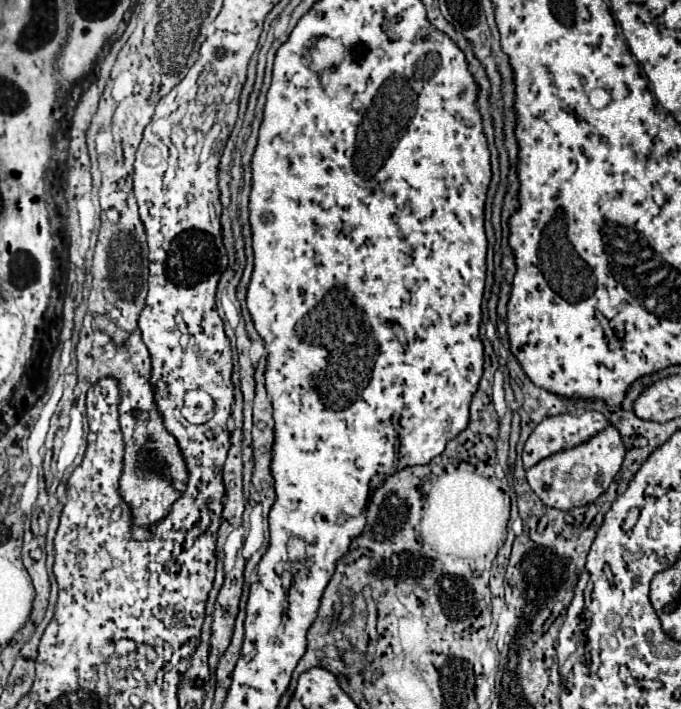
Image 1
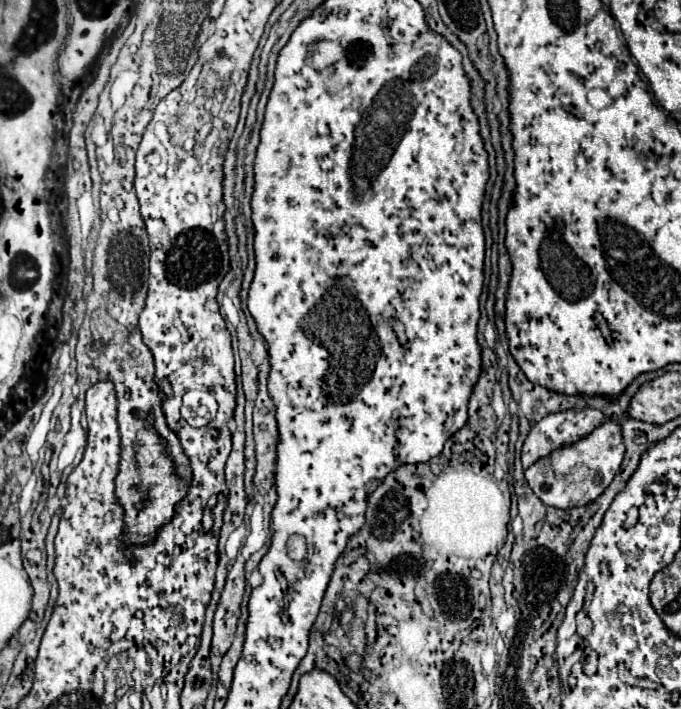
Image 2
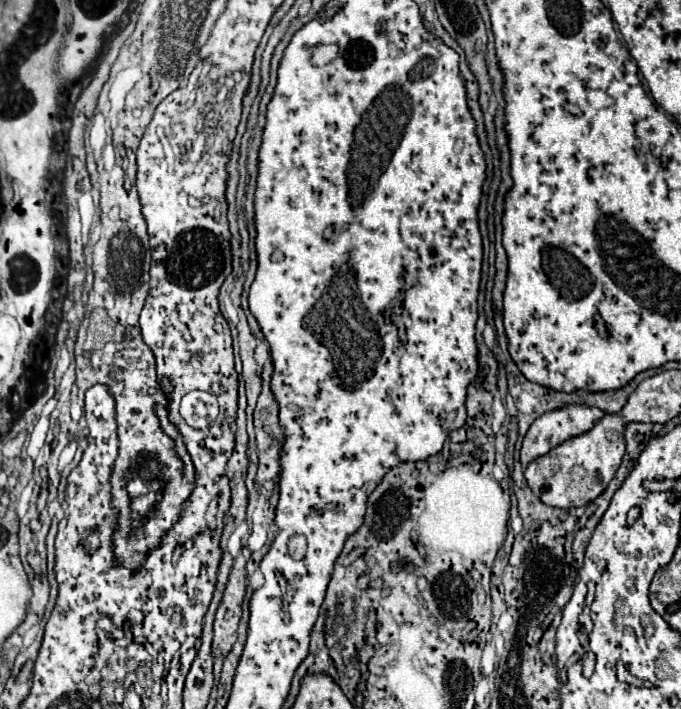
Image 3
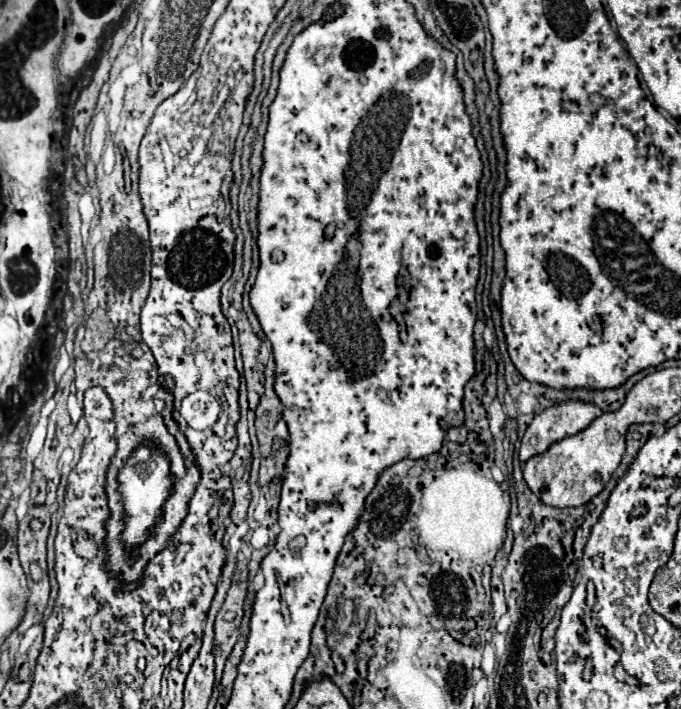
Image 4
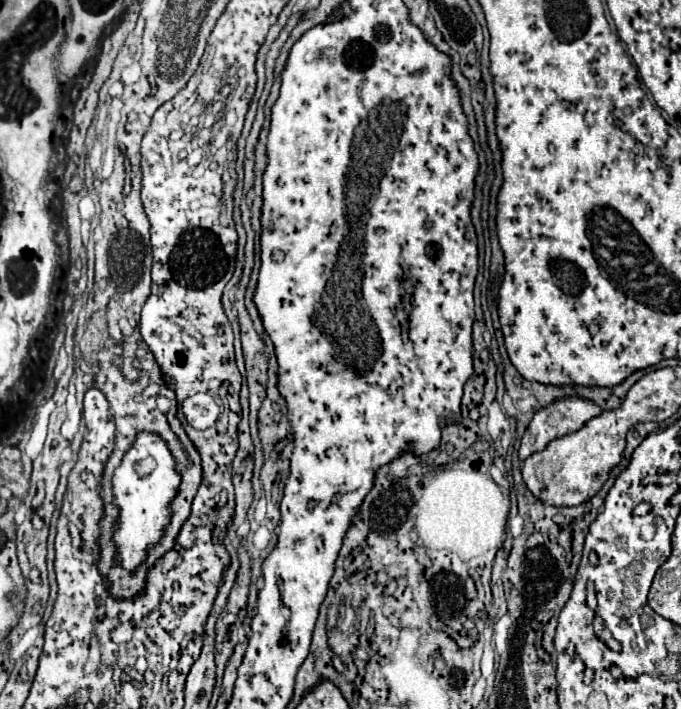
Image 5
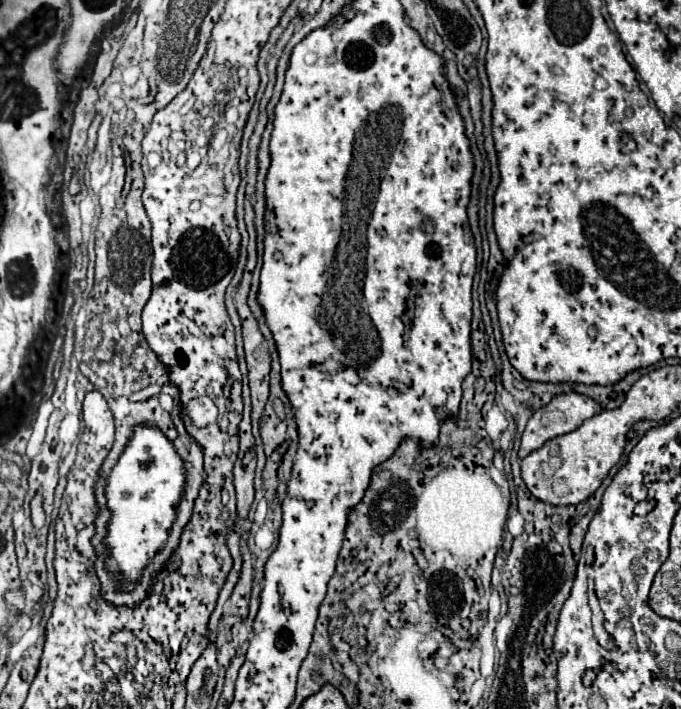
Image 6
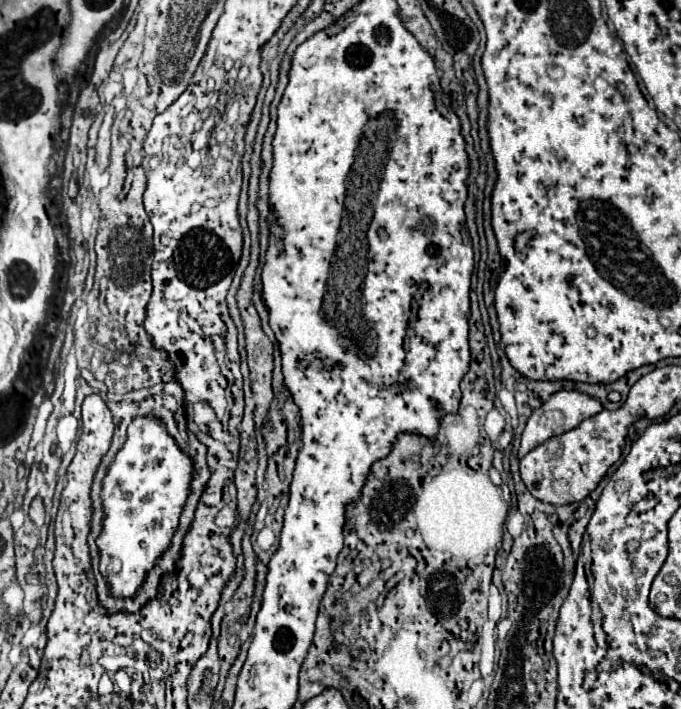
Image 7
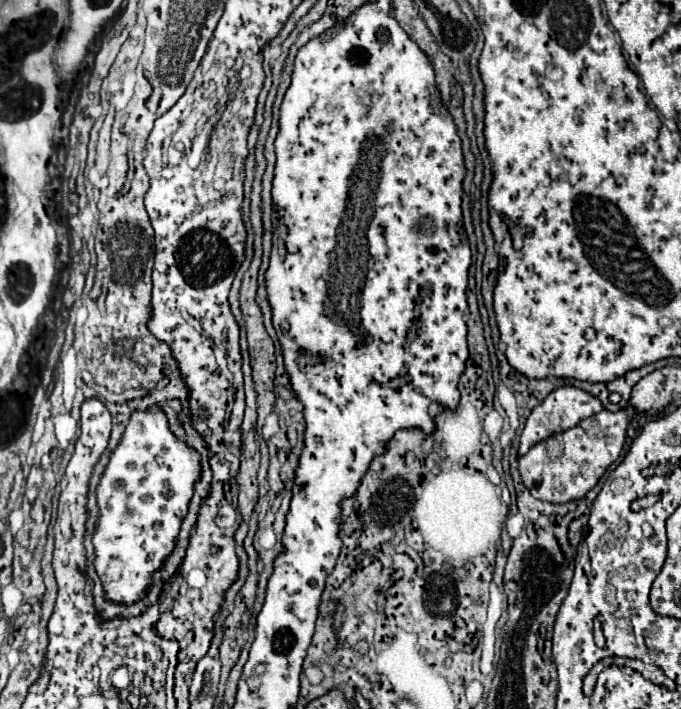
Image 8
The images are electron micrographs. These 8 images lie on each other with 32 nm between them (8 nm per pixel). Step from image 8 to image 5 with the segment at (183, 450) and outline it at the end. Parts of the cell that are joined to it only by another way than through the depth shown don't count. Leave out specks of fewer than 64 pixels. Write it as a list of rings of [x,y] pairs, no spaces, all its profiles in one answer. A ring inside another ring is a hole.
[[[138,434],[134,446],[124,454],[122,464],[114,472],[114,504],[120,508],[114,540],[118,544],[120,564],[134,570],[146,556],[146,548],[158,544],[162,528],[168,524],[168,504],[178,492],[180,474],[174,470],[174,458],[166,442],[152,434]]]

